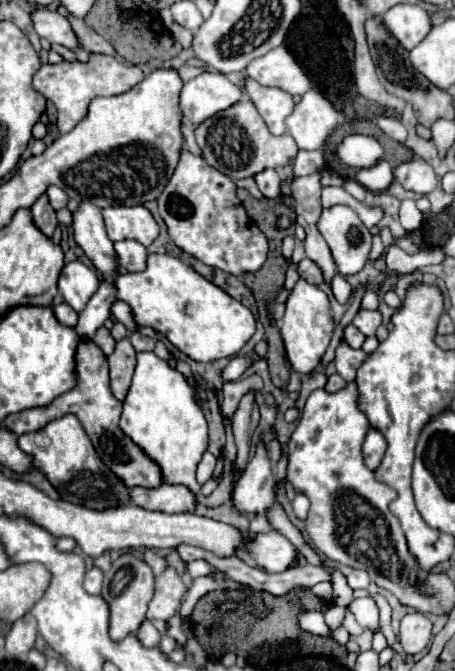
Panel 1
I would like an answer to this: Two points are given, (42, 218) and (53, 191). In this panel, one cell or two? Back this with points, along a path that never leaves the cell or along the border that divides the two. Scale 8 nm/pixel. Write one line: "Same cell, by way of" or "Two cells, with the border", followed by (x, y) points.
Two cells, with the border (45, 193), (48, 198), (48, 203), (51, 204), (53, 210), (56, 211)

